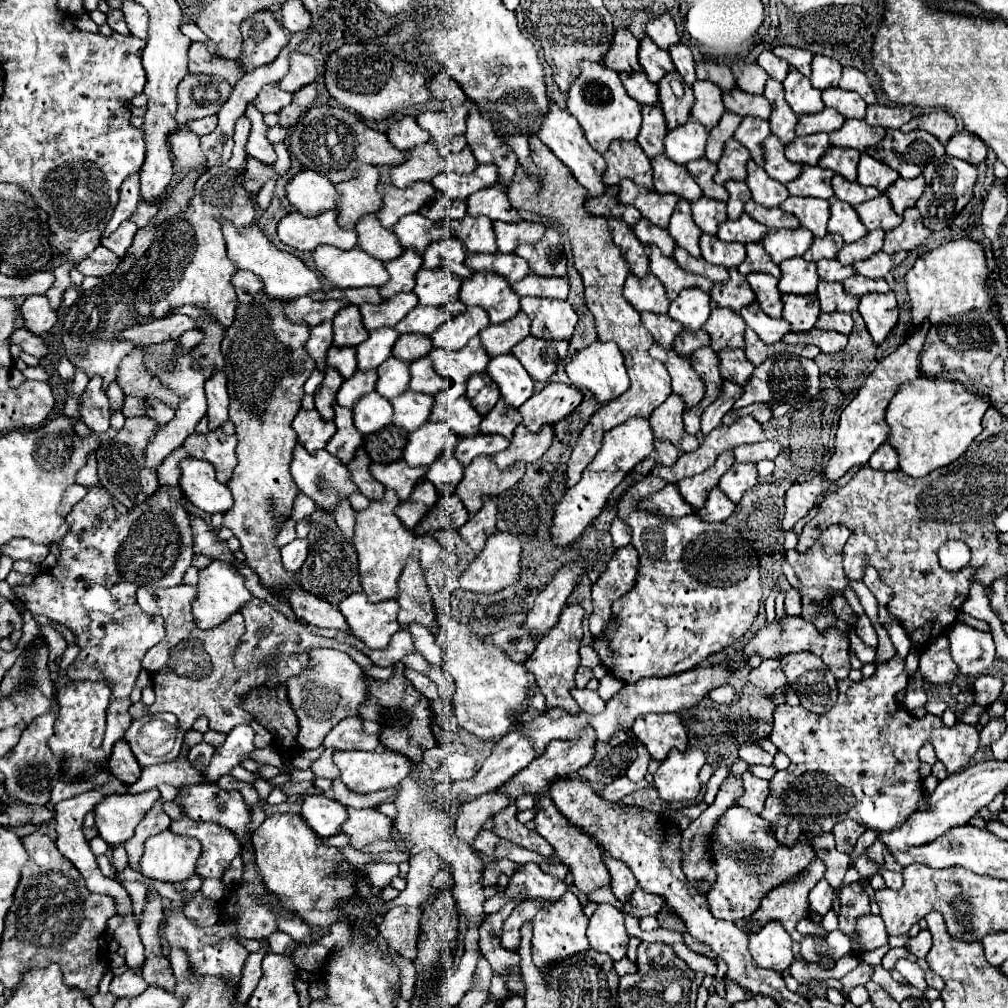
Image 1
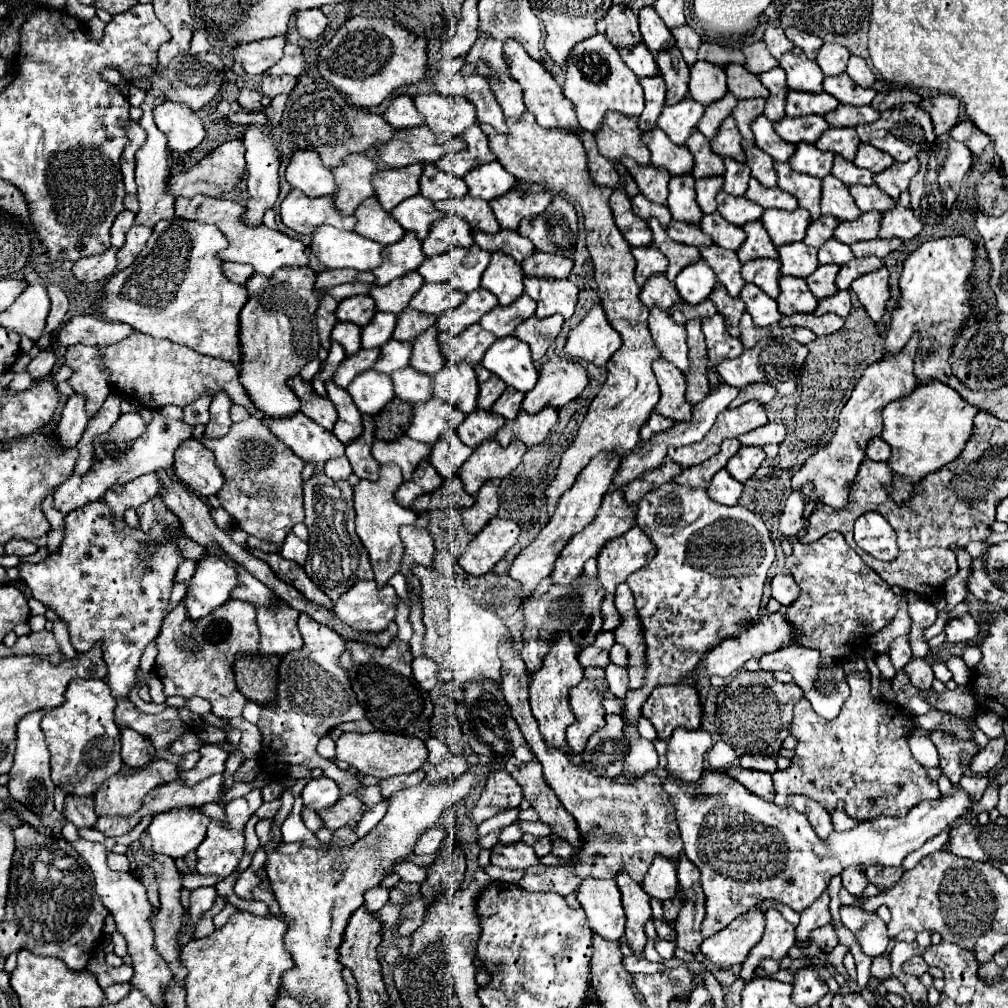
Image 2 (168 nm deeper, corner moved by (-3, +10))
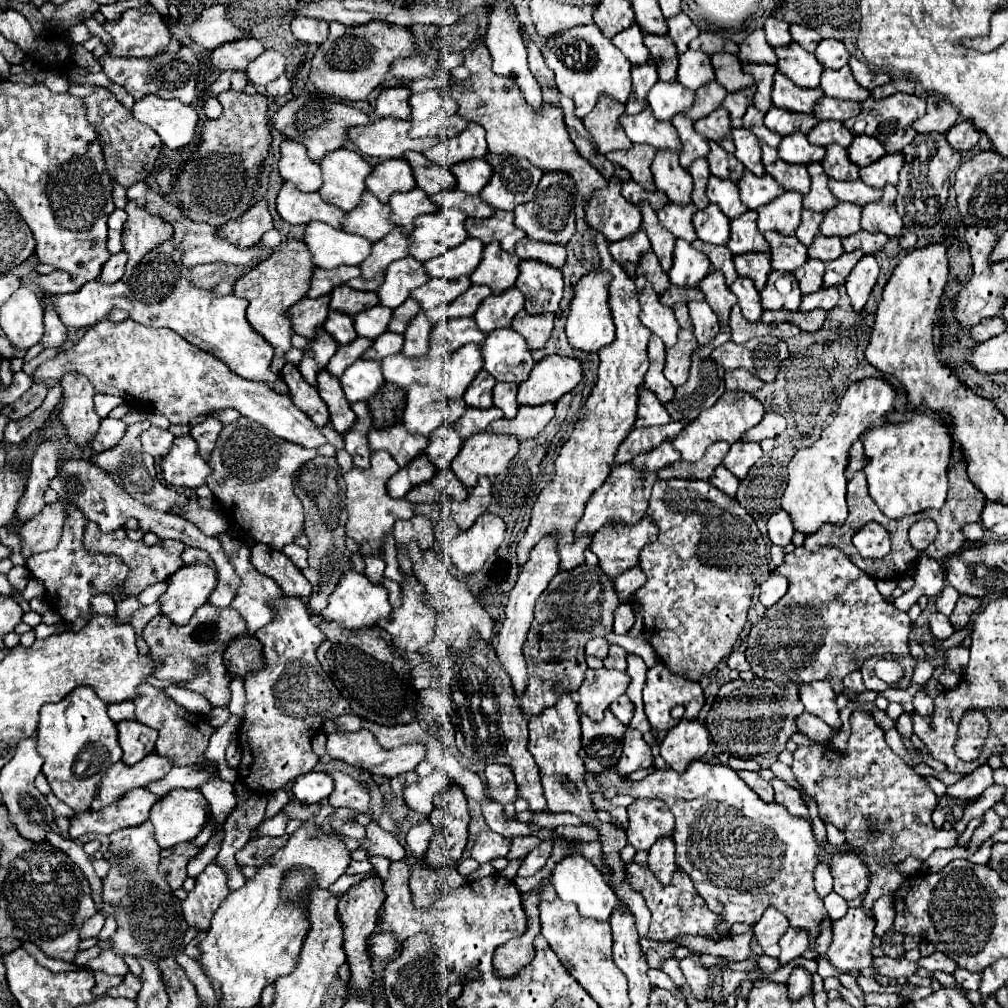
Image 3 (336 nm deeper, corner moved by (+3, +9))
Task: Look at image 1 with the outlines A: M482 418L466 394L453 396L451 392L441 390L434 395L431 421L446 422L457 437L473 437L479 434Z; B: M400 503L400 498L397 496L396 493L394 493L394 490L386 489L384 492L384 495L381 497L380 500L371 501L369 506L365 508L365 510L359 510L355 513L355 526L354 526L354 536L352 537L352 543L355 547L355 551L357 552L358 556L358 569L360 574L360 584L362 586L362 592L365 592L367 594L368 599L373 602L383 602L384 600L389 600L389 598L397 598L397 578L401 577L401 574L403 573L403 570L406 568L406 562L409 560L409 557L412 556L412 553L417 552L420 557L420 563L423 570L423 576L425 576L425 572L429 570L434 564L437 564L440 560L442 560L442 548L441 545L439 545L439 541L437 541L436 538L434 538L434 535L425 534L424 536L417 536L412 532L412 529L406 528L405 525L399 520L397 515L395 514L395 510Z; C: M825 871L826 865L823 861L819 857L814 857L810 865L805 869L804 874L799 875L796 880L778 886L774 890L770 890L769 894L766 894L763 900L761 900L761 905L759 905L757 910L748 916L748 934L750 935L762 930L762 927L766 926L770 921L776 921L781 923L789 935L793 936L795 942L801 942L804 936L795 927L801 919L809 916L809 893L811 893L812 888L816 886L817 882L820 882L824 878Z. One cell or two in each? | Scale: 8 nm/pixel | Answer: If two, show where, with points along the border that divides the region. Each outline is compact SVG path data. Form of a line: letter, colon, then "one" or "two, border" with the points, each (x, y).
A: one
B: one
C: one

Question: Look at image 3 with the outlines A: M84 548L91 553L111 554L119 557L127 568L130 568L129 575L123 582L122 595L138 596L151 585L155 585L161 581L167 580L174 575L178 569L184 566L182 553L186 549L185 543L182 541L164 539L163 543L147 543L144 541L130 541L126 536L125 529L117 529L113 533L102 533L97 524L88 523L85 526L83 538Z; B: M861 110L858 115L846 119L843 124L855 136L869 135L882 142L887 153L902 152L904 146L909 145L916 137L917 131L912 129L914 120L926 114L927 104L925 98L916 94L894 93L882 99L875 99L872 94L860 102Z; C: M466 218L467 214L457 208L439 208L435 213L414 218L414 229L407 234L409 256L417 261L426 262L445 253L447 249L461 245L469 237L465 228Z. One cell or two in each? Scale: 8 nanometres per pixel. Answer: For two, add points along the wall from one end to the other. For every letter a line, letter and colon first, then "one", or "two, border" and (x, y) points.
A: one
B: one
C: one

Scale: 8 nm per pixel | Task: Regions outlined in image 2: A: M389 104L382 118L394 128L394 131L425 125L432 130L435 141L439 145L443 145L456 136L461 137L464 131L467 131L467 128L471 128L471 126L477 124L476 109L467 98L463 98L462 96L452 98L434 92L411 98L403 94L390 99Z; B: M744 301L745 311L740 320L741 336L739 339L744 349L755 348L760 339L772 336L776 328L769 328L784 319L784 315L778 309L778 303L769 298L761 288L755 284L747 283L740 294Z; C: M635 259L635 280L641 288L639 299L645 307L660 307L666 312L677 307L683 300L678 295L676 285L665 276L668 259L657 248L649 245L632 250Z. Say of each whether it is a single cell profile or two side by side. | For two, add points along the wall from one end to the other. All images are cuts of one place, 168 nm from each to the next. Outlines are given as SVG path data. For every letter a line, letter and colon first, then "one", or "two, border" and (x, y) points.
A: two, border (413, 98), (415, 108), (425, 124)
B: two, border (744, 311), (756, 325), (768, 327)
C: two, border (664, 275), (655, 275), (641, 288)

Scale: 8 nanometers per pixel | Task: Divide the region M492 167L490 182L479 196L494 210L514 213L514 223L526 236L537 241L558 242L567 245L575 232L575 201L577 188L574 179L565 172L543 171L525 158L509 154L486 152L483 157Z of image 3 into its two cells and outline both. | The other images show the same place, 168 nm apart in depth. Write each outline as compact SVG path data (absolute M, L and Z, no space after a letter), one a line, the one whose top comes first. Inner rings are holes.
M486 152L483 159L492 167L492 173L490 182L484 186L479 196L493 206L494 210L513 212L517 205L534 198L543 169L525 158L509 154Z
M557 170L543 171L534 198L513 209L514 223L526 236L534 240L558 242L559 245L565 246L575 232L576 196L575 181L568 173Z

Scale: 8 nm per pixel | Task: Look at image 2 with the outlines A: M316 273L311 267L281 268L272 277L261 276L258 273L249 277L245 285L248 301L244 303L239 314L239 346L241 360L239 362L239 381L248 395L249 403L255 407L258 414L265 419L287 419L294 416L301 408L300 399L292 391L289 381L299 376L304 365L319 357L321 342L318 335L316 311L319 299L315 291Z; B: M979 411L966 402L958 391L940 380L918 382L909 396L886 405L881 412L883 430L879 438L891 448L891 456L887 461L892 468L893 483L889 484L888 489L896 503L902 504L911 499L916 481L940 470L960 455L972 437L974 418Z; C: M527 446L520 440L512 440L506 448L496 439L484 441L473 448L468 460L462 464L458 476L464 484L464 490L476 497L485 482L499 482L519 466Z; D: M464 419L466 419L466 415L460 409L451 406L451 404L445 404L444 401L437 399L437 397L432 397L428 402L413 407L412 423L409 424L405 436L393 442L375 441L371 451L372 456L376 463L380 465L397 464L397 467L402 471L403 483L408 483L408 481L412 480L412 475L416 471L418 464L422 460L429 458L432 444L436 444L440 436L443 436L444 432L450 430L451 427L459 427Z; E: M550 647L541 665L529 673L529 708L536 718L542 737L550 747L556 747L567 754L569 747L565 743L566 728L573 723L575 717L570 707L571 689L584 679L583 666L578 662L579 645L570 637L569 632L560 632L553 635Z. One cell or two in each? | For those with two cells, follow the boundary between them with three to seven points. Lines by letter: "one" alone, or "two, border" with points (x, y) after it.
A: one
B: one
C: one
D: two, border (406, 435), (418, 441), (430, 446)
E: one

